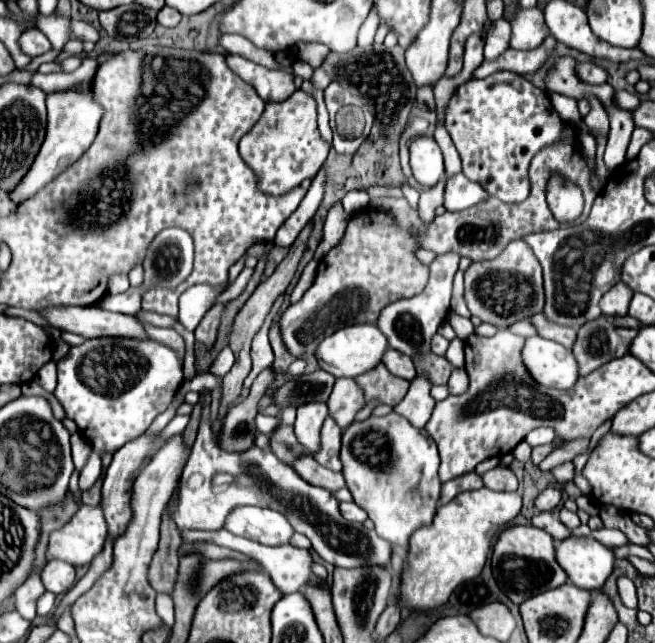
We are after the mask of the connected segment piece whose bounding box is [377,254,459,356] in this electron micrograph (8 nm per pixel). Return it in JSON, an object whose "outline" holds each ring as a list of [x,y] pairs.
{"outline":[[[443,254],[437,256],[431,264],[431,278],[425,286],[425,290],[413,298],[401,298],[397,302],[387,304],[381,310],[381,316],[377,320],[379,330],[385,334],[391,348],[403,352],[403,354],[427,354],[431,336],[437,332],[439,324],[449,314],[449,300],[451,300],[451,288],[453,288],[453,276],[459,268],[459,256],[457,254]]]}

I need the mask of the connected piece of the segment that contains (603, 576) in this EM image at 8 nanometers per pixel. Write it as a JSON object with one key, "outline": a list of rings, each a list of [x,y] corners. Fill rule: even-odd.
{"outline":[[[569,536],[569,540],[561,540],[555,546],[555,556],[569,582],[585,590],[599,590],[609,578],[615,562],[613,550],[591,536]]]}

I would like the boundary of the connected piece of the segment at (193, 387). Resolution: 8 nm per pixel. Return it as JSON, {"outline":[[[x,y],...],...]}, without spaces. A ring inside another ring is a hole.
{"outline":[[[205,372],[202,374],[196,374],[196,376],[190,381],[184,381],[177,393],[177,400],[184,398],[187,392],[195,391],[201,392],[204,389],[209,391],[214,390],[221,385],[221,378],[211,374],[210,372]]]}

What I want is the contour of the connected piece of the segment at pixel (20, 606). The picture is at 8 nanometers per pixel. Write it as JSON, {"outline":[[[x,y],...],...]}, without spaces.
{"outline":[[[31,574],[27,578],[27,582],[15,592],[15,598],[17,598],[17,612],[25,618],[25,620],[33,620],[37,616],[36,603],[39,594],[45,593],[45,587],[41,580],[39,580],[39,574]]]}

